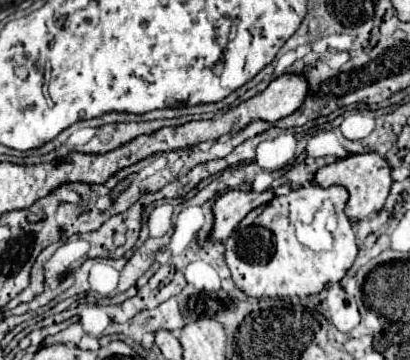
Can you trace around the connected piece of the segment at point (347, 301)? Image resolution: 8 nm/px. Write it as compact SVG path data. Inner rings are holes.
M333 283L327 291L327 298L322 302L322 314L339 331L351 331L359 325L359 309L351 295L347 295L339 283Z

